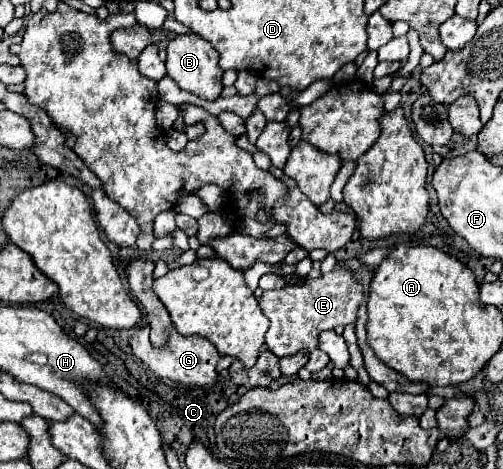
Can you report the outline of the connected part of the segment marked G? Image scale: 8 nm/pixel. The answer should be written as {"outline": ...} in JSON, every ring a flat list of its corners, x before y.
{"outline":[[139,327,129,341,133,353,157,375,157,377,167,377,175,383,181,385,189,385,189,387,209,387,217,381,217,371,215,365,219,361,219,353,215,351,215,347,203,339,203,337,183,337,179,335,175,329,171,329,169,333,169,343,165,343,163,347,153,347,149,341,149,329,147,327]]}

